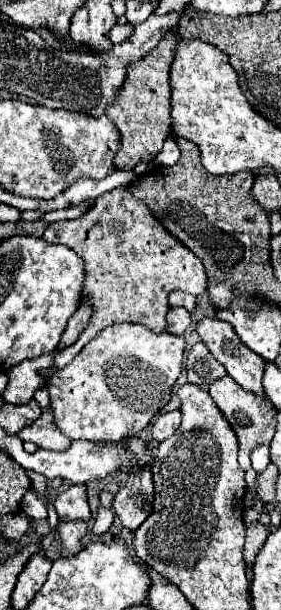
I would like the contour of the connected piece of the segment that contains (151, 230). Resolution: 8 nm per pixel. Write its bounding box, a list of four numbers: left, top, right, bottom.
[43,188,207,370]

